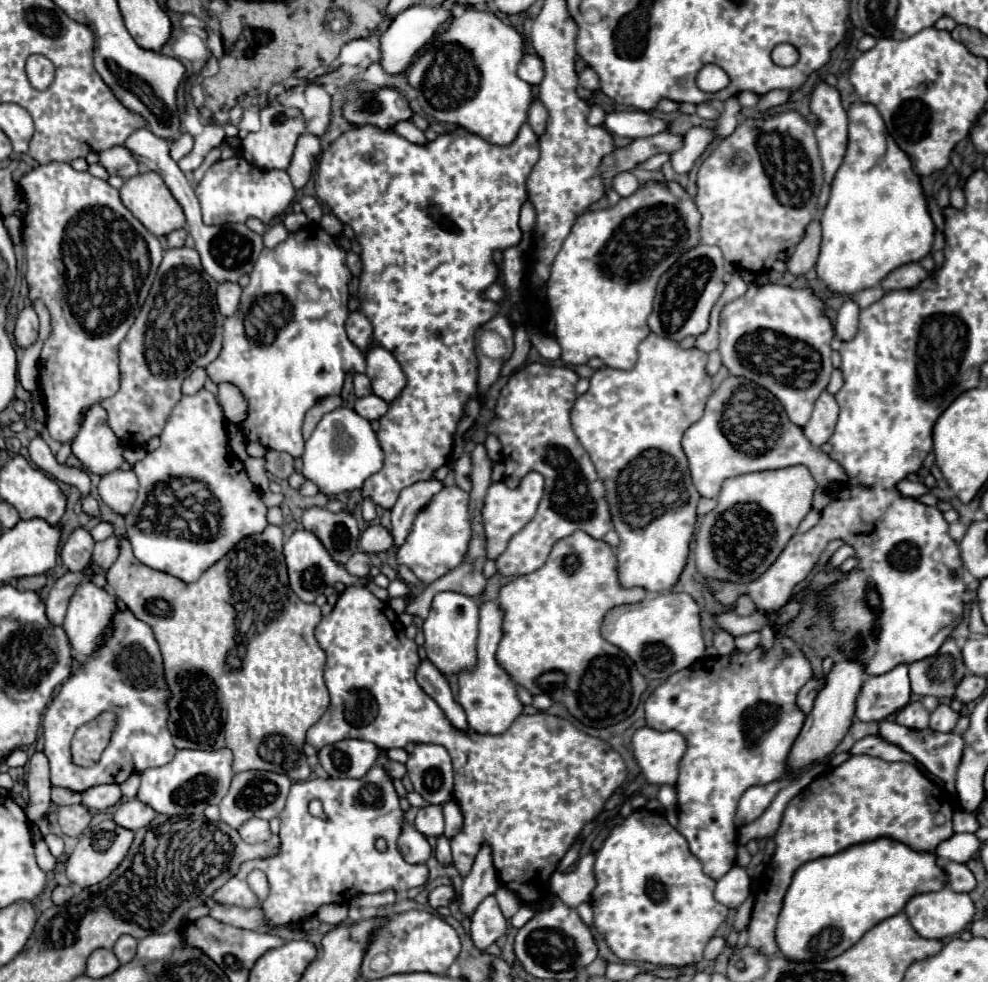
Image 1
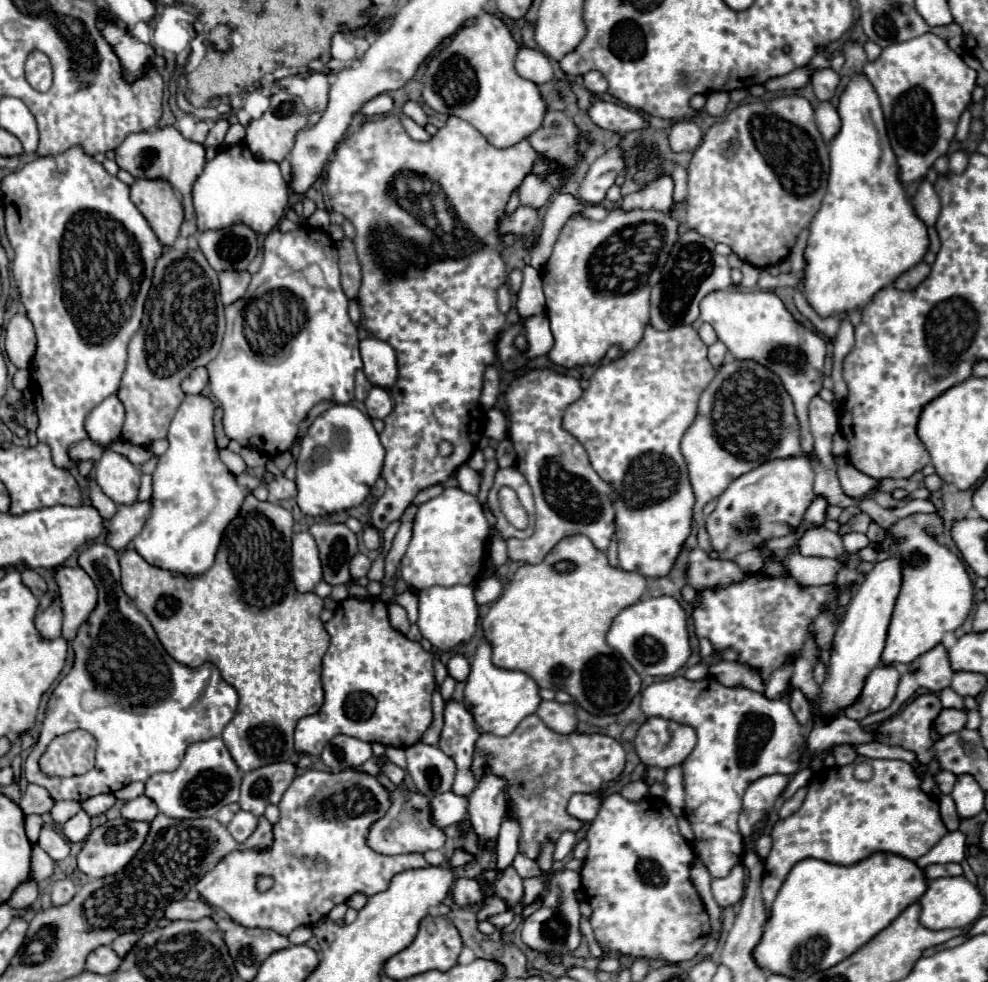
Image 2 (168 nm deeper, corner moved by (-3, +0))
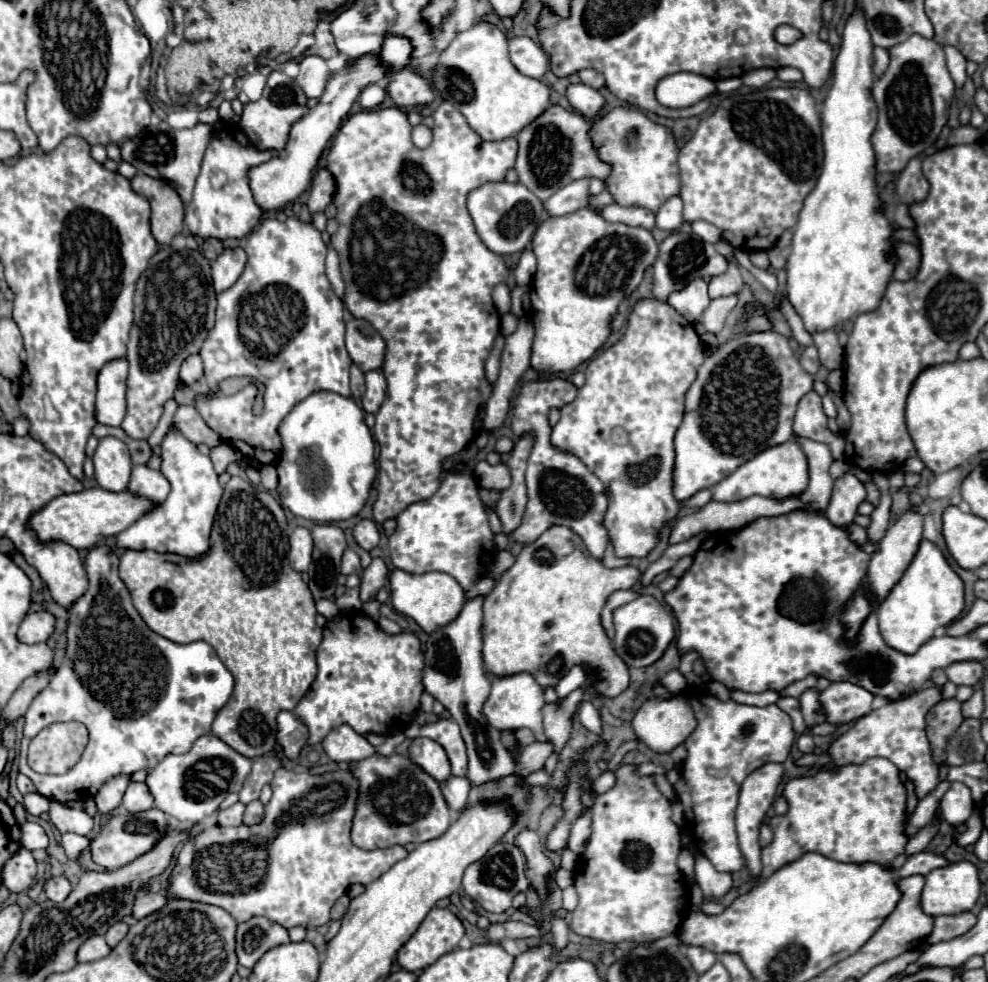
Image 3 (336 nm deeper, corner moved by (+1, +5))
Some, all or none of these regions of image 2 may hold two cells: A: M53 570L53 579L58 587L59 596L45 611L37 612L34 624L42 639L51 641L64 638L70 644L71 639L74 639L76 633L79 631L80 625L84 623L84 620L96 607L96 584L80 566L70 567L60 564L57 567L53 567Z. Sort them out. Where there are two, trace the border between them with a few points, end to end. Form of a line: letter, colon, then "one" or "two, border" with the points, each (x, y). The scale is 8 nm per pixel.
A: two, border (57, 599), (62, 613), (61, 637)

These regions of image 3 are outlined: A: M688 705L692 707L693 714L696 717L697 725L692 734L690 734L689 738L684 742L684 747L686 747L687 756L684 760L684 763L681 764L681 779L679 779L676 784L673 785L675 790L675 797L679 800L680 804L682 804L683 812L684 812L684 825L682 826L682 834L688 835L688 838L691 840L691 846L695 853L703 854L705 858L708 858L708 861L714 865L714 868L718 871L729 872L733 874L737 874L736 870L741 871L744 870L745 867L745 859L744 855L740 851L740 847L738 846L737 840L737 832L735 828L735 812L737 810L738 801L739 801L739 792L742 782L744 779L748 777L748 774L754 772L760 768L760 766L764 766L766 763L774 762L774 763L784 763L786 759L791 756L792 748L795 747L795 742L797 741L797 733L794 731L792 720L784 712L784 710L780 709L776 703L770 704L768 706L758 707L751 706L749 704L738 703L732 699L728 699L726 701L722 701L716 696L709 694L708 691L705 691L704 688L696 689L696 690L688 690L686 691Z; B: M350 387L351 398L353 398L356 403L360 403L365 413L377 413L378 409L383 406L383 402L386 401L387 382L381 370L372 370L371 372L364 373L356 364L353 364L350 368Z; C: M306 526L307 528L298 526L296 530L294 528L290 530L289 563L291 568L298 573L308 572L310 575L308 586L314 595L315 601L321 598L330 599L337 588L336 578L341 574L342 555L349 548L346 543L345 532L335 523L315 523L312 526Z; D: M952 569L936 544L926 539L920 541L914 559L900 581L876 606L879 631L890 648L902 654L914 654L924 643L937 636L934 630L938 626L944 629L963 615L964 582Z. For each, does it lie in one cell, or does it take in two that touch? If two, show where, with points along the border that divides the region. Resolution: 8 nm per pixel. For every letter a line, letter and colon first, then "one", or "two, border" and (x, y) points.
A: one
B: two, border (365, 373), (364, 390), (360, 402)
C: two, border (310, 526), (312, 550), (307, 571)
D: one

